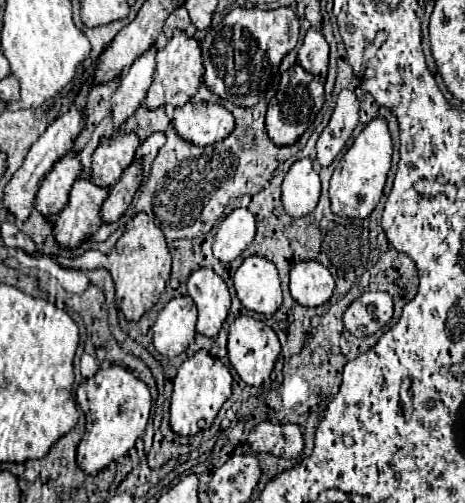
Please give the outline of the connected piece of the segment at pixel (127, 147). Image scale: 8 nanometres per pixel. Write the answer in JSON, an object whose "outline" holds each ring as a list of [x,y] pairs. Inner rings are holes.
{"outline":[[[117,134],[101,142],[93,154],[91,182],[101,188],[111,188],[121,172],[133,162],[133,154],[139,146],[137,134]]]}

